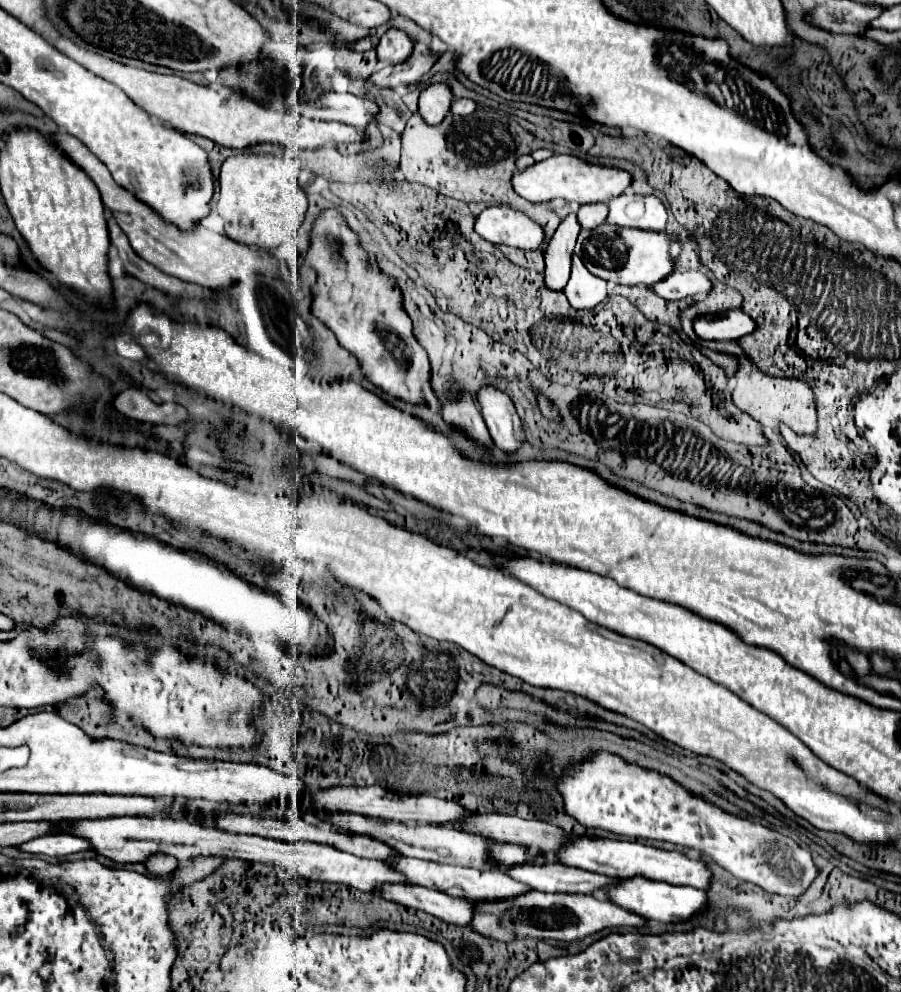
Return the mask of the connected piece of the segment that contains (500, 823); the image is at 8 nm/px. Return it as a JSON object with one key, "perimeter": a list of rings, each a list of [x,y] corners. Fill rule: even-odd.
{"perimeter":[[[486,813],[472,815],[460,823],[450,823],[454,829],[472,831],[474,835],[484,835],[486,839],[496,839],[496,843],[526,843],[530,847],[544,849],[552,853],[566,833],[544,821],[528,821],[514,815]]]}

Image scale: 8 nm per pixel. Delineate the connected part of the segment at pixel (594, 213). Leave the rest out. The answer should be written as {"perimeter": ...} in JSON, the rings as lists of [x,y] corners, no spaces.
{"perimeter":[[[590,203],[590,205],[580,205],[578,209],[578,223],[582,229],[592,229],[598,227],[606,221],[608,207],[606,203]]]}

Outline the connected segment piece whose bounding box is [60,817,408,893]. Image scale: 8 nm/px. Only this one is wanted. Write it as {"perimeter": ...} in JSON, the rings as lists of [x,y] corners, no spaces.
{"perimeter":[[[110,817],[110,819],[82,819],[64,821],[60,829],[70,835],[84,837],[92,843],[96,853],[102,853],[118,863],[144,863],[154,853],[172,855],[178,861],[188,861],[196,855],[226,855],[234,859],[258,861],[272,867],[282,867],[290,873],[300,873],[312,881],[330,881],[350,885],[360,891],[378,891],[382,883],[408,883],[396,869],[388,867],[376,859],[362,859],[352,853],[344,853],[332,845],[322,845],[314,841],[280,843],[276,839],[264,839],[258,835],[236,835],[206,827],[202,823],[192,823],[188,819],[164,819],[164,817]]]}

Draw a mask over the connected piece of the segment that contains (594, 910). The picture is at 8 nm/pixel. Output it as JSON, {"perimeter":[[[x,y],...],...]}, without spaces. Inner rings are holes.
{"perimeter":[[[526,891],[516,899],[502,901],[472,901],[476,907],[476,919],[470,929],[488,935],[496,941],[516,941],[516,939],[554,939],[554,941],[576,941],[606,927],[640,927],[644,919],[610,903],[600,901],[592,895],[564,895],[564,893],[542,893]]]}

